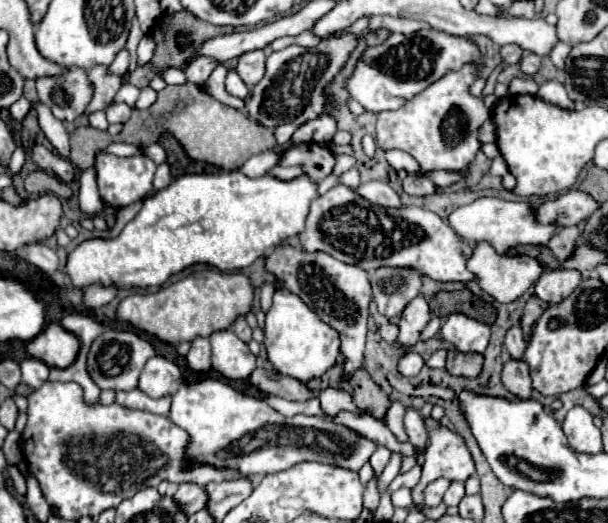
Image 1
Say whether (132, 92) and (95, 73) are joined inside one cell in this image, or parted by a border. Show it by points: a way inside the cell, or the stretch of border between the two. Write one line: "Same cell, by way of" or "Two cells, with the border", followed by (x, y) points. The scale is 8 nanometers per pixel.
Two cells, with the border (112, 104), (112, 101), (114, 100), (116, 93), (118, 93), (118, 91), (123, 87), (123, 84)

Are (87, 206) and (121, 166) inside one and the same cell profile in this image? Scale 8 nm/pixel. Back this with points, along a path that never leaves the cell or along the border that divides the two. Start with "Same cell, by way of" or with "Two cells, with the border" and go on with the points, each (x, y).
Two cells, with the border (93, 164), (95, 166), (97, 175), (98, 189), (103, 199), (104, 205)

